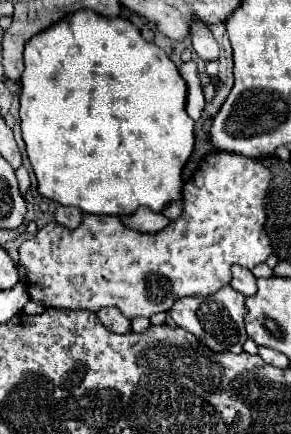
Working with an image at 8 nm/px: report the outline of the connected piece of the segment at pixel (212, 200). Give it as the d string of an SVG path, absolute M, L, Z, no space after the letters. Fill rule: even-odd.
M215 152L215 154L209 154L203 162L201 162L201 168L195 172L195 176L183 186L183 214L179 216L177 222L171 222L167 228L163 228L161 232L155 232L155 234L141 234L141 232L135 232L131 228L125 228L121 224L121 220L117 216L89 216L85 214L83 216L83 222L79 224L79 228L75 230L67 230L63 226L59 226L57 222L51 222L47 224L45 228L41 228L33 238L25 240L21 246L19 246L19 266L25 268L25 280L27 280L27 292L29 292L29 298L33 302L39 302L39 304L45 304L45 308L57 308L57 310L89 310L89 312L99 312L101 306L107 308L107 306L115 306L119 308L127 318L137 318L137 316L145 316L145 318L151 318L153 314L159 314L159 312L169 312L171 306L175 304L175 300L183 298L183 296L211 296L215 294L219 288L223 288L225 284L229 284L231 280L231 266L233 264L239 264L239 266L245 266L245 268L253 268L261 262L267 260L267 256L273 252L271 248L271 242L265 234L265 208L263 208L263 200L265 200L265 194L267 194L267 188L269 188L269 182L271 182L271 172L257 160L253 158L247 158L247 156L241 156L241 154L235 154L235 152Z

